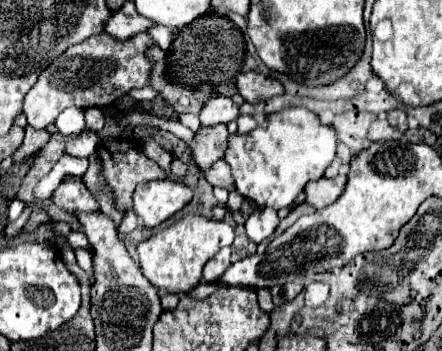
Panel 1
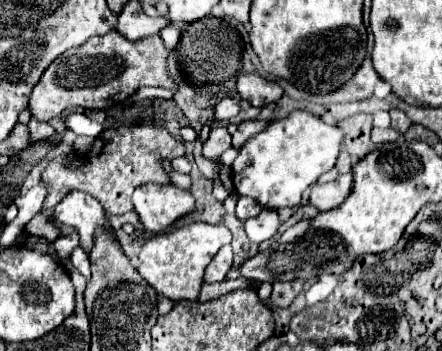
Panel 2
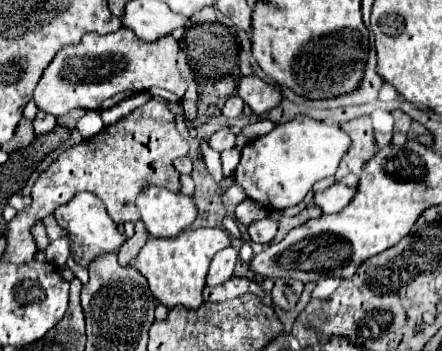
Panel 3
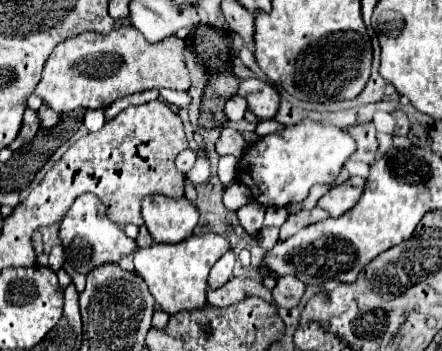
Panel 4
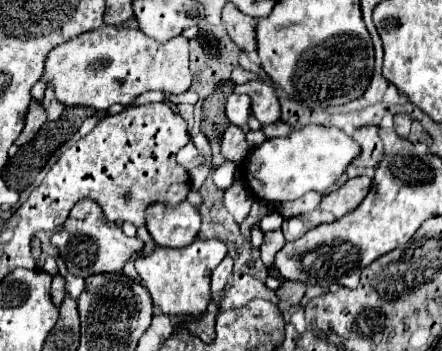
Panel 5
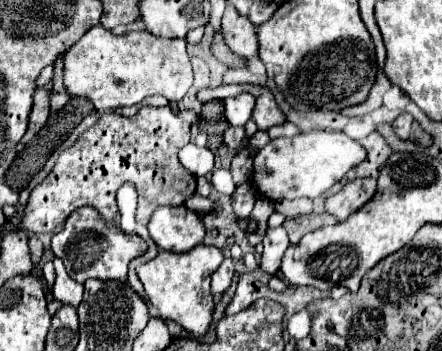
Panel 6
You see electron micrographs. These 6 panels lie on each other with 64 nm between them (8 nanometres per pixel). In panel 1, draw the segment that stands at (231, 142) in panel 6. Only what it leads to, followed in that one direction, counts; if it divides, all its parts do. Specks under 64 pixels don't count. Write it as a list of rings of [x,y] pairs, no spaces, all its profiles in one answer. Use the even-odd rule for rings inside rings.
[[[216,124],[216,126],[200,126],[198,132],[194,134],[190,148],[192,154],[192,164],[204,172],[212,168],[216,160],[222,158],[222,152],[226,148],[228,140],[228,128],[226,124]]]

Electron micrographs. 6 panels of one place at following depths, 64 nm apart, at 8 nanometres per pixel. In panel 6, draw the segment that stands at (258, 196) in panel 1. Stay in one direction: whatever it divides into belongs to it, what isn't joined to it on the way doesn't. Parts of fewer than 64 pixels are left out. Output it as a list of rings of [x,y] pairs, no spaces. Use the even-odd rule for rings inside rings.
[[[310,130],[294,138],[270,140],[254,156],[252,184],[260,196],[280,202],[294,198],[318,198],[330,186],[334,186],[352,166],[366,158],[366,150],[344,132],[336,130]]]

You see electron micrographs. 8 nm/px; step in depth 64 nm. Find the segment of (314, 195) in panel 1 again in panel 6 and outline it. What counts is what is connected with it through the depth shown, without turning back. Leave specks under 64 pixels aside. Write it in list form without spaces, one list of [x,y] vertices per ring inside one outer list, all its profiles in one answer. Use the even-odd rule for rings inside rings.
[[[354,178],[334,196],[326,198],[326,212],[336,216],[338,222],[346,220],[352,212],[364,206],[376,192],[376,178]]]

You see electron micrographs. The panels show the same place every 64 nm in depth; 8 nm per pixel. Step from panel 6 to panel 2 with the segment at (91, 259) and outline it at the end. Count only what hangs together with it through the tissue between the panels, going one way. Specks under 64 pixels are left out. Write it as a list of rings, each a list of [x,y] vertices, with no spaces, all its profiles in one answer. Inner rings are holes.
[[[80,190],[68,192],[68,196],[64,196],[60,204],[56,204],[54,218],[62,224],[74,226],[76,232],[80,234],[80,246],[86,250],[92,248],[94,230],[106,224],[102,204],[90,194],[84,194]]]

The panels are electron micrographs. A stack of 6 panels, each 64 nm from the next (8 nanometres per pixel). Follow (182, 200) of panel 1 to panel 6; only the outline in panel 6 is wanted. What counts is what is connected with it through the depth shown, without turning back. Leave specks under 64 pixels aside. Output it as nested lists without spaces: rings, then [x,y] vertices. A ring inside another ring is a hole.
[[[184,204],[160,206],[150,216],[148,232],[160,250],[186,252],[202,242],[204,224],[202,218]]]

